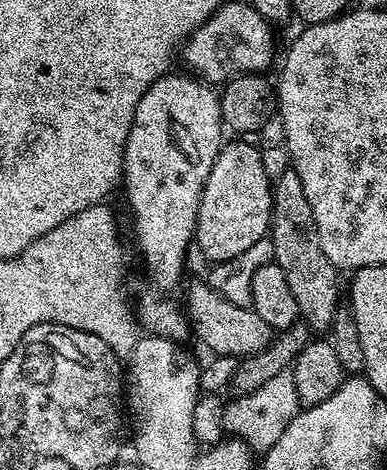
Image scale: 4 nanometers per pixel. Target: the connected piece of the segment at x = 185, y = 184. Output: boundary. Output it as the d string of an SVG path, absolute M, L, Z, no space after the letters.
M174 74L161 75L148 89L148 93L140 97L140 105L136 105L136 117L132 119L132 129L128 133L124 151L121 182L124 187L126 183L126 201L134 214L134 239L138 242L138 251L142 254L143 265L146 266L146 288L143 289L138 303L136 299L136 318L149 334L182 341L185 335L191 334L192 328L180 302L178 286L182 283L186 250L195 242L194 230L198 224L202 190L224 142L224 124L219 92L193 74Z

